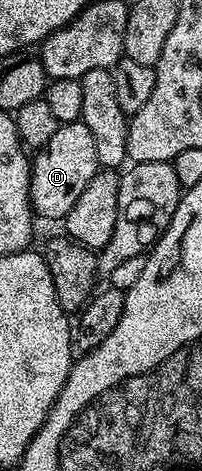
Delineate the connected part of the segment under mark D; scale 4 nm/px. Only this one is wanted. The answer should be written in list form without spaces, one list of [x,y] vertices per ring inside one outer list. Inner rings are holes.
[[[82,121],[61,124],[52,139],[35,151],[30,165],[32,175],[28,185],[28,198],[32,202],[33,211],[39,217],[41,214],[44,218],[56,220],[63,220],[72,211],[74,204],[78,204],[78,196],[82,196],[86,189],[86,184],[90,184],[97,170],[101,169],[94,135]]]

